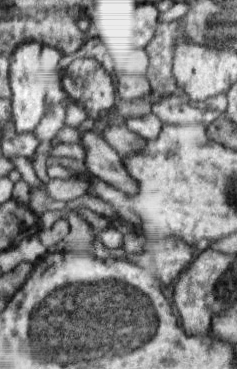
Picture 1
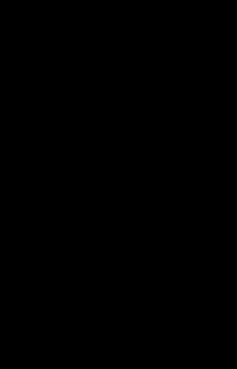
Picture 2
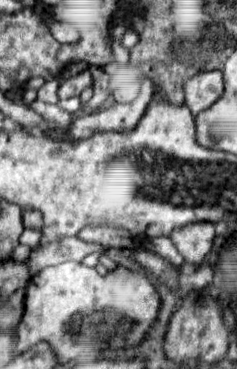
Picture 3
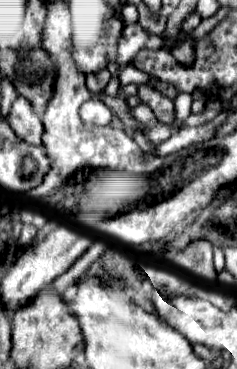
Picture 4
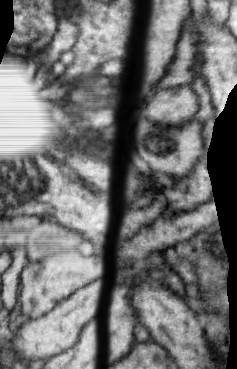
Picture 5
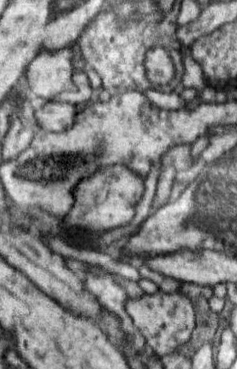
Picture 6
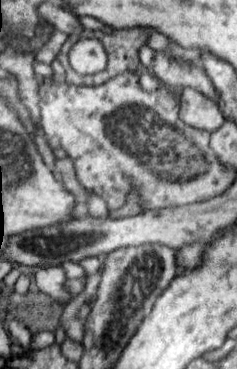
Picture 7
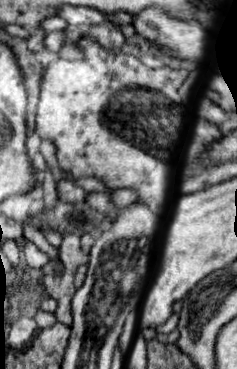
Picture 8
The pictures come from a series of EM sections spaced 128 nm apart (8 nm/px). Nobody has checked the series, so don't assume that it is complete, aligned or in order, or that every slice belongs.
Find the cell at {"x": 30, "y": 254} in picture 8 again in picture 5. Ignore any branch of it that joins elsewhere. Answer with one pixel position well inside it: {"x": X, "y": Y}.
{"x": 43, "y": 285}

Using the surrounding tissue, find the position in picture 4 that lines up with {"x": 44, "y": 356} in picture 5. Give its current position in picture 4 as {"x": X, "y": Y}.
{"x": 181, "y": 335}

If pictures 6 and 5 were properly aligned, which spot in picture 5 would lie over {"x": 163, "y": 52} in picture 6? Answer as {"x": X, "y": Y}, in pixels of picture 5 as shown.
{"x": 85, "y": 19}

